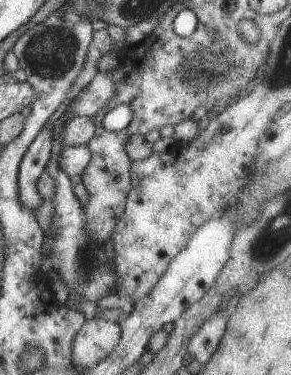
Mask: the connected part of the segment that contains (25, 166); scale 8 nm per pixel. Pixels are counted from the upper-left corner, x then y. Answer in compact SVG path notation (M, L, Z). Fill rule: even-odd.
M45 124L29 144L23 160L17 170L17 188L19 188L19 202L27 210L35 210L41 204L39 194L35 192L35 180L45 171L47 162L51 158L51 138L53 138L54 124Z

